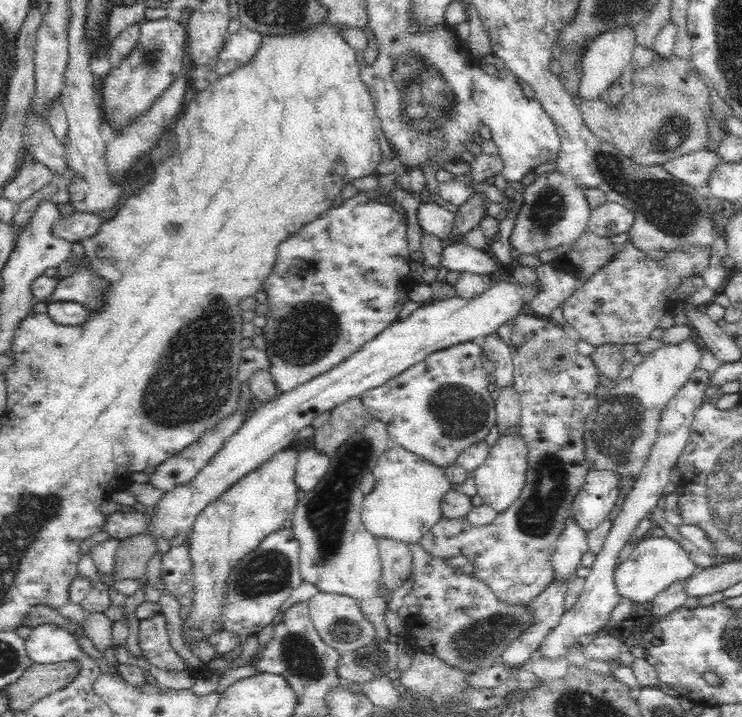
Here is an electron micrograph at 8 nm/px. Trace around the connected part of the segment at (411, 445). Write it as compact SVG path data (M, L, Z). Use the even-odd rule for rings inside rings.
M480 341L431 352L384 384L357 396L373 419L382 422L393 444L438 468L457 462L460 453L485 440L495 428L495 394L488 391Z

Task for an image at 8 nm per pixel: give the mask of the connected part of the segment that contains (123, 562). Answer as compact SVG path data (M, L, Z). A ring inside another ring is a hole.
M147 532L122 539L116 552L113 578L138 580L146 573L148 561L156 553L156 537Z

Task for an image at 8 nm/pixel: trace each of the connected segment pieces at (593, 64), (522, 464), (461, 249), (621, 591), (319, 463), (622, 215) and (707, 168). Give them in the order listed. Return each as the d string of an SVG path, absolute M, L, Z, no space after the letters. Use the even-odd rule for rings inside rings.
M622 26L608 30L600 36L596 36L588 44L581 60L581 79L579 82L579 96L586 100L596 100L604 92L608 92L610 86L619 83L619 78L624 74L624 68L632 62L632 54L635 48L634 26Z
M502 436L493 447L489 448L484 464L473 470L477 494L497 513L506 510L521 493L525 485L527 469L527 448L522 436Z
M456 242L447 243L442 249L439 266L448 271L491 275L497 272L501 264L495 257L488 255L487 251Z
M649 533L634 545L631 555L626 560L616 565L613 579L617 595L622 599L650 604L664 587L675 580L689 578L697 570L698 567L676 541Z
M314 449L297 452L297 465L293 476L298 490L310 492L324 478L329 469L331 457Z
M607 201L591 210L587 230L601 237L612 237L630 230L632 222L632 211L628 211L620 204Z
M704 150L676 156L664 162L662 166L670 172L671 176L682 180L683 184L697 188L709 184L710 178L722 162L716 152Z

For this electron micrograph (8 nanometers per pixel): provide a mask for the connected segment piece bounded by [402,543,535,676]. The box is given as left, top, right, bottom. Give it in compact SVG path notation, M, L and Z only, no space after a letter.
M420 543L410 544L413 556L413 582L411 593L416 597L419 606L414 615L405 616L404 639L412 641L412 647L422 651L424 655L436 657L444 665L462 672L462 675L472 675L473 671L482 671L501 662L504 650L514 640L523 636L529 627L535 624L532 607L528 603L508 603L496 596L486 581L474 573L464 572L460 567L454 567L447 559L434 556Z

